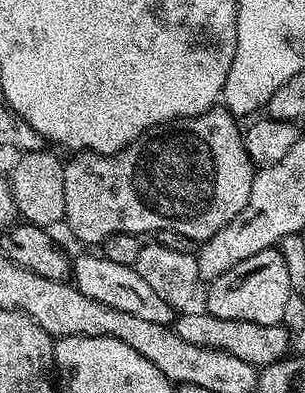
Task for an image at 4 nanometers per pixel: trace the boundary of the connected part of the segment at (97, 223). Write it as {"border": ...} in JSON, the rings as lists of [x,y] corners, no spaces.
{"border":[[[223,106],[153,126],[113,156],[85,151],[72,156],[75,157],[63,165],[63,220],[81,243],[95,246],[102,245],[109,234],[157,234],[166,228],[177,230],[177,234],[185,234],[185,238],[193,238],[196,242],[213,238],[213,234],[237,218],[249,202],[249,190],[253,190],[257,171],[243,145],[240,121]]]}

